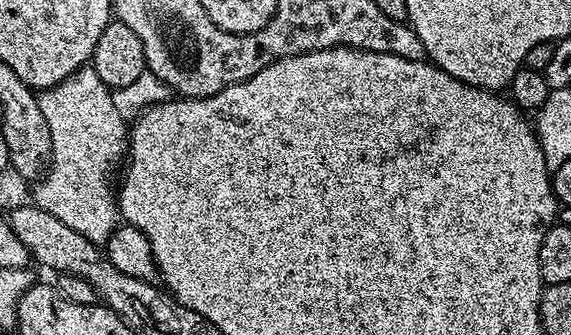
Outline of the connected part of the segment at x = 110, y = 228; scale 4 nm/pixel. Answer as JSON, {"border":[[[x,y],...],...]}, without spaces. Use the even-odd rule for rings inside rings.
{"border":[[[90,65],[74,71],[56,87],[38,92],[41,113],[45,113],[53,137],[53,153],[50,167],[34,184],[34,206],[45,209],[45,213],[53,213],[57,221],[100,245],[105,245],[121,226],[119,201],[113,183],[111,187],[111,174],[119,158],[120,163],[124,158],[129,143],[128,120],[117,113],[111,94],[112,88],[104,85]]]}

